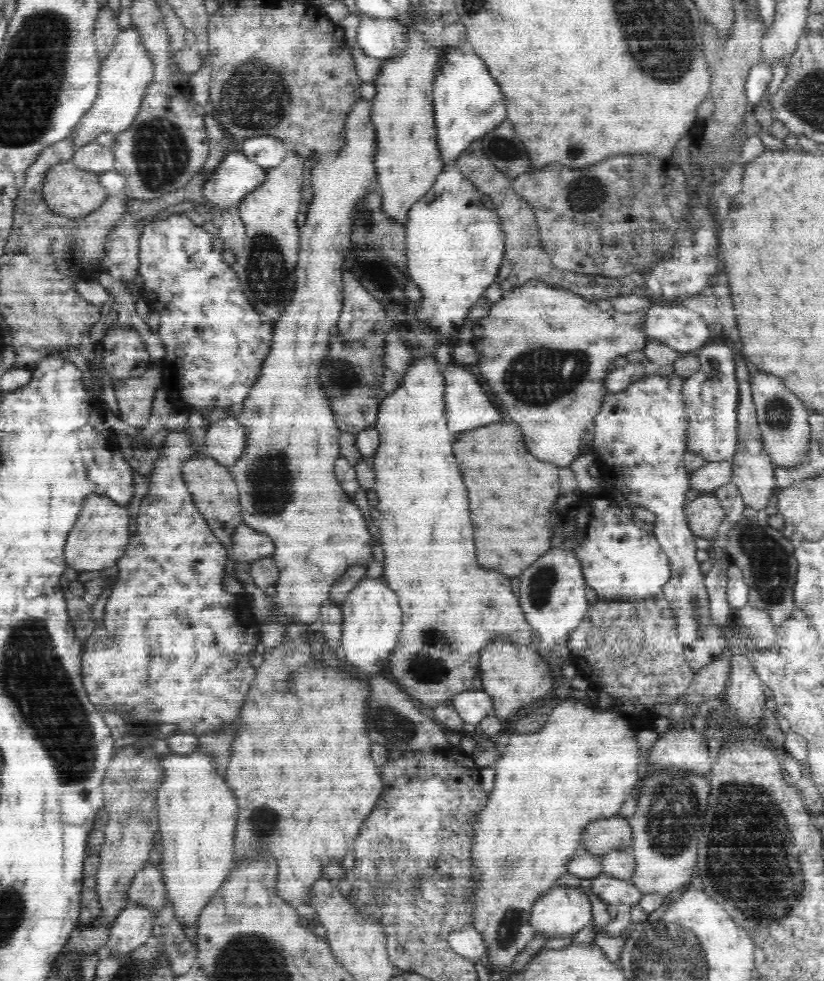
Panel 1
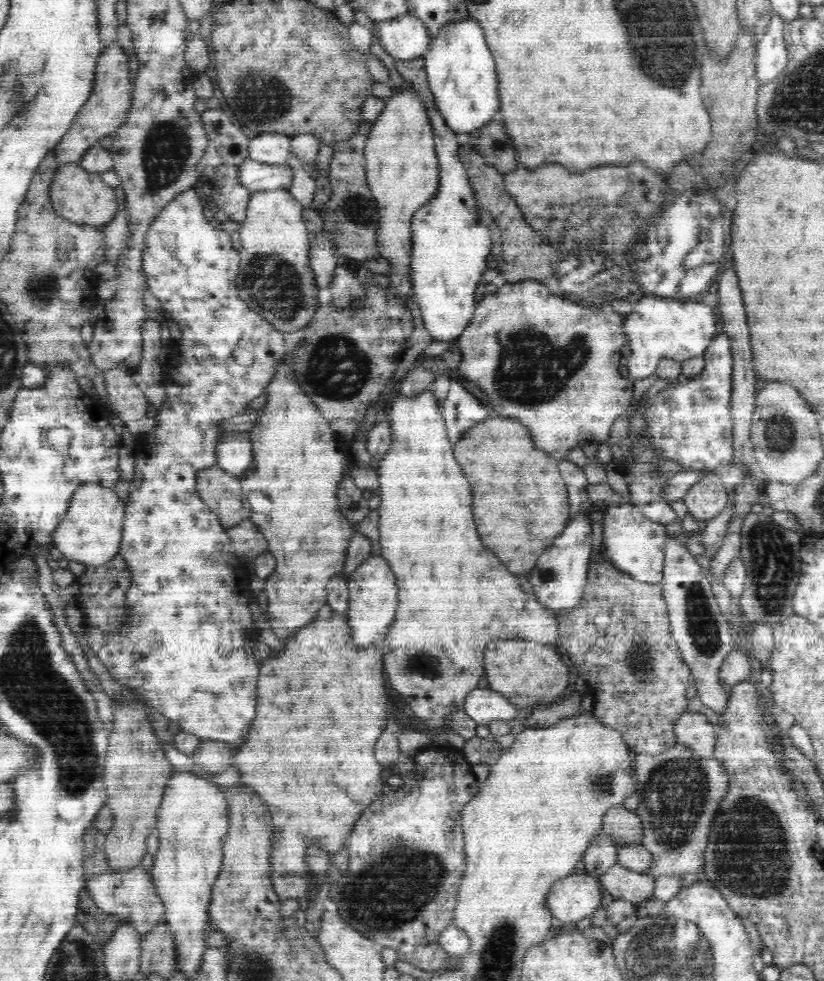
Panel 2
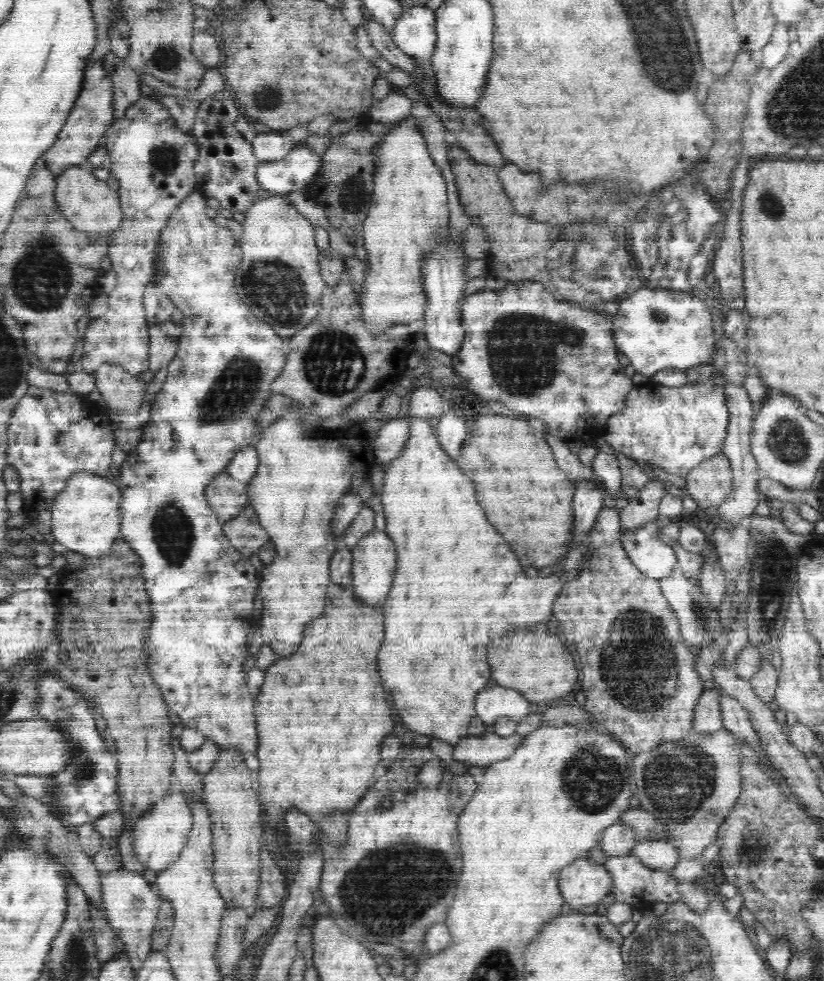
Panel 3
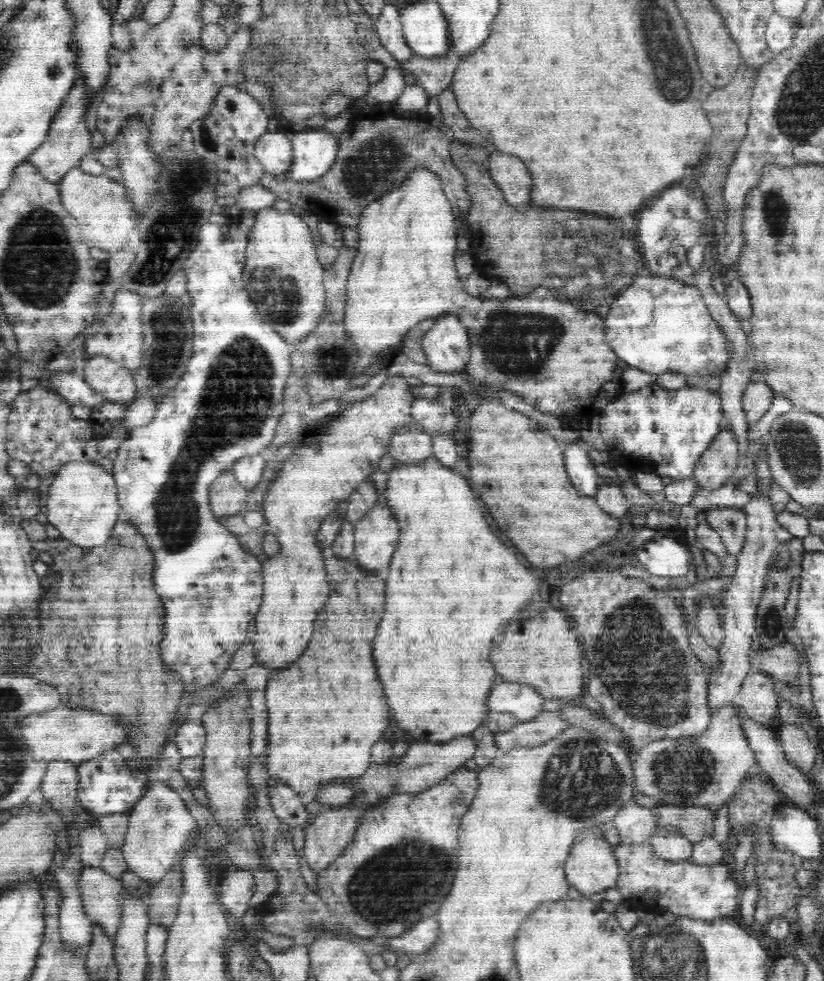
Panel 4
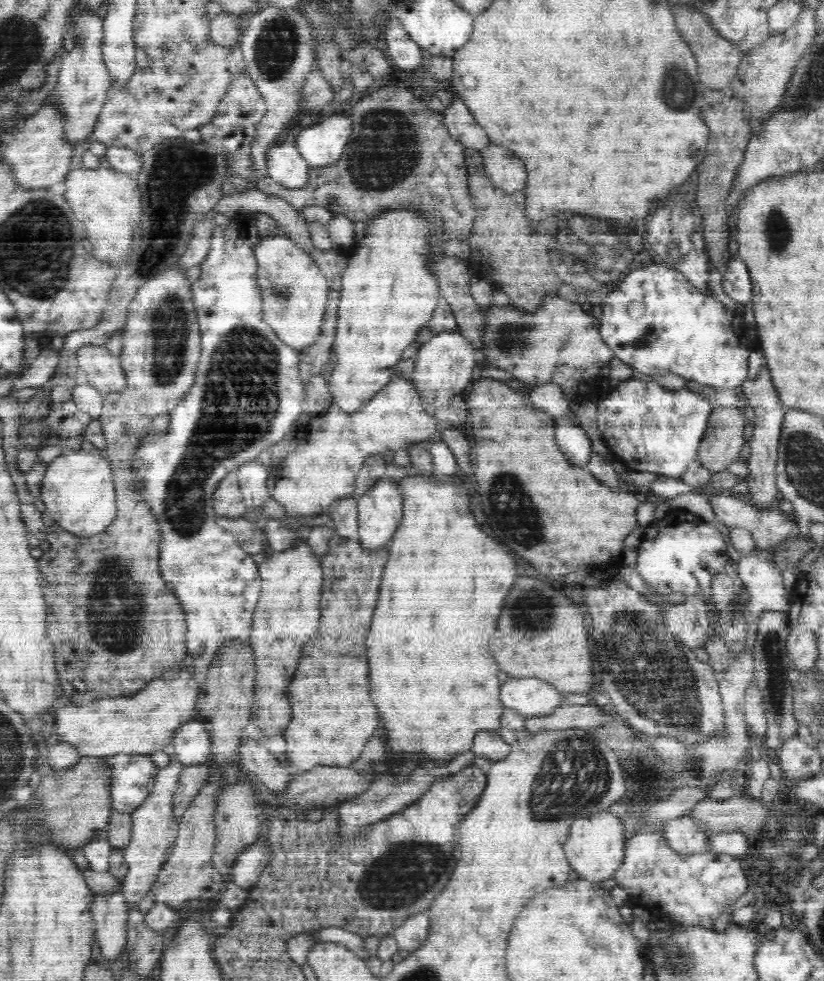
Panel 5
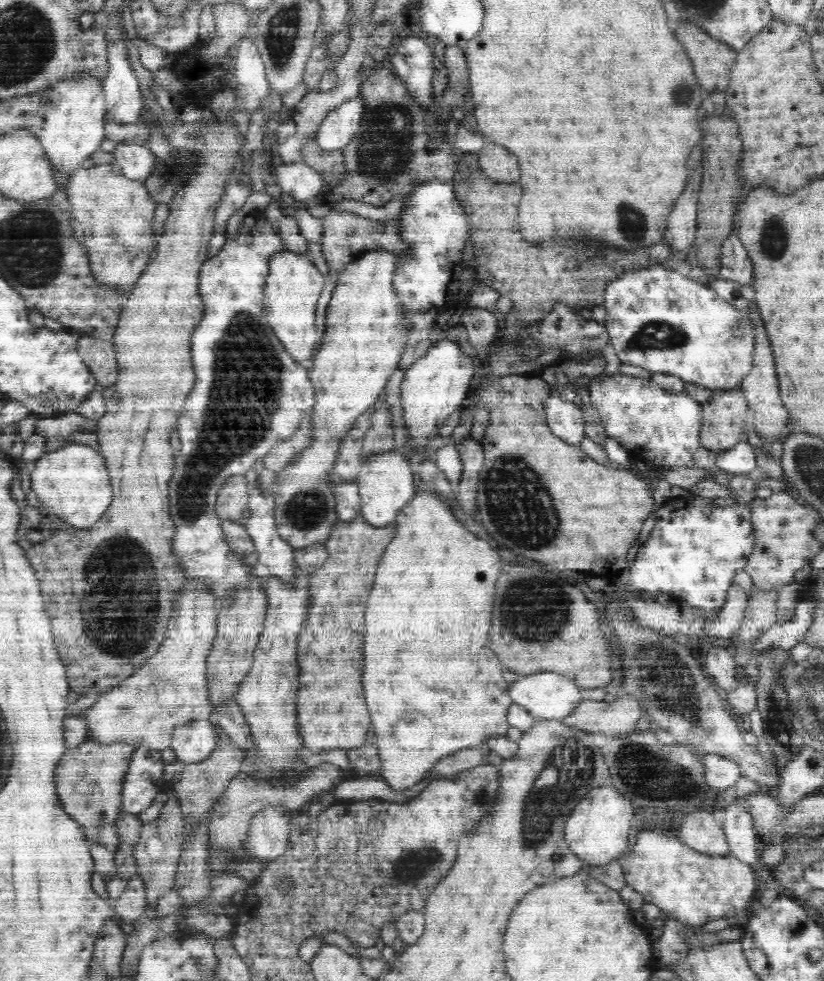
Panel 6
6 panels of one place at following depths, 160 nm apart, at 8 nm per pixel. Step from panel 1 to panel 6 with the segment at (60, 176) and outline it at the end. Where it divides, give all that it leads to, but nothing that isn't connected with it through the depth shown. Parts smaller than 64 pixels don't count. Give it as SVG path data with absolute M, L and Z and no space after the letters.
M115 159L109 164L94 165L88 169L78 169L74 172L69 182L67 202L71 206L71 215L83 224L86 236L86 250L90 252L90 268L98 282L112 286L110 290L120 290L126 294L133 290L136 280L144 272L144 268L150 262L150 254L154 254L156 240L152 240L152 228L150 222L154 218L156 201L153 200L149 189L142 180L130 180L126 178Z

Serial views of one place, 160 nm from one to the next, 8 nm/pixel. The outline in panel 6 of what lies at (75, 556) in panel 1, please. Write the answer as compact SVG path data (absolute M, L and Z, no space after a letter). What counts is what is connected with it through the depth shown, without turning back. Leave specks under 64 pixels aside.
M73 439L55 451L43 453L31 465L30 476L32 492L47 509L44 512L58 516L74 528L94 526L102 518L102 512L111 506L113 492L104 457L89 445L73 443Z

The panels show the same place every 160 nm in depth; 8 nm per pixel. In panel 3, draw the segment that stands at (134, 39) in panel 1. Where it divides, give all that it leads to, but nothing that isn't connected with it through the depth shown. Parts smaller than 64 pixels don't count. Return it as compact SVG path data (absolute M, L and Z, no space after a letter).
M94 59L86 66L84 72L83 87L80 90L74 108L67 114L66 124L62 126L54 145L44 152L42 158L46 162L47 170L58 176L68 167L82 166L90 157L90 154L99 147L98 142L105 132L112 126L113 118L111 96L112 81L110 73L101 59Z

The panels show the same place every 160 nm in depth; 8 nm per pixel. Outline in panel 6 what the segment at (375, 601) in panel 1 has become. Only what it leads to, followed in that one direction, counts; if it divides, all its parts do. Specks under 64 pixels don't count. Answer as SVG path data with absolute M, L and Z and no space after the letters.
M384 449L370 453L362 462L362 470L355 477L361 501L360 516L366 518L370 525L388 526L395 522L402 511L418 491L418 481L413 469L410 468L405 454L396 453L397 449Z

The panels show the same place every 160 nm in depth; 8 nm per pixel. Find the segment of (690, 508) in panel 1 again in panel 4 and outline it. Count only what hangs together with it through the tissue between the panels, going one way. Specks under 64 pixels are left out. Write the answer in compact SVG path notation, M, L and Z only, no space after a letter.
M723 423L718 436L711 441L706 452L702 453L694 469L692 477L696 479L700 490L719 490L737 470L739 443L736 433L731 433L725 426Z

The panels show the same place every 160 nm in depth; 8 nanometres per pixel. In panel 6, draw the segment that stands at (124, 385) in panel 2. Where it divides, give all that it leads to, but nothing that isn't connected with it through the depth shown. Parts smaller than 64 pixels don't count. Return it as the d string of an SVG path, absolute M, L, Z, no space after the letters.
M81 334L77 344L82 360L88 364L90 372L100 387L111 386L118 380L118 365L115 348L111 342Z

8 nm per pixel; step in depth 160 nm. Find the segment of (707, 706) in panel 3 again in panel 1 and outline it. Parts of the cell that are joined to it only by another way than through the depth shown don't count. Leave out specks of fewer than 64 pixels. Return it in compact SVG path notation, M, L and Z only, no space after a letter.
M686 728L682 732L668 732L666 736L659 736L653 747L649 749L647 761L660 767L674 765L678 769L690 769L695 774L708 774L712 768L712 760L706 748L706 740L694 732L692 728Z

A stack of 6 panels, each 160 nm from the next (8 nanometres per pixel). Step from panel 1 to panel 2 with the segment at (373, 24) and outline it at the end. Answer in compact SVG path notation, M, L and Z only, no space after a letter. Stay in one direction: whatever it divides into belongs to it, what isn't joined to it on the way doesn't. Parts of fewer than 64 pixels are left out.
M407 13L386 22L377 22L374 36L393 58L410 60L424 57L429 51L432 35L421 18Z

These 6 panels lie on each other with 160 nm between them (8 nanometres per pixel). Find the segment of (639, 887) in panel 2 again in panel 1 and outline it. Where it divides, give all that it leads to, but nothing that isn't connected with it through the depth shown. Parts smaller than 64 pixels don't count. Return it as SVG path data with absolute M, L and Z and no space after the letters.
M600 874L591 880L591 891L610 907L616 904L636 905L643 896L630 879L622 880L607 874Z

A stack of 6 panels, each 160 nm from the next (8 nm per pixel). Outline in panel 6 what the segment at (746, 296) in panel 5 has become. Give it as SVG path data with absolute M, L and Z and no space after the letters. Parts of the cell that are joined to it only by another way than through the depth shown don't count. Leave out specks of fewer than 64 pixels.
M736 230L724 240L721 251L721 269L717 276L749 286L753 282L753 264Z

